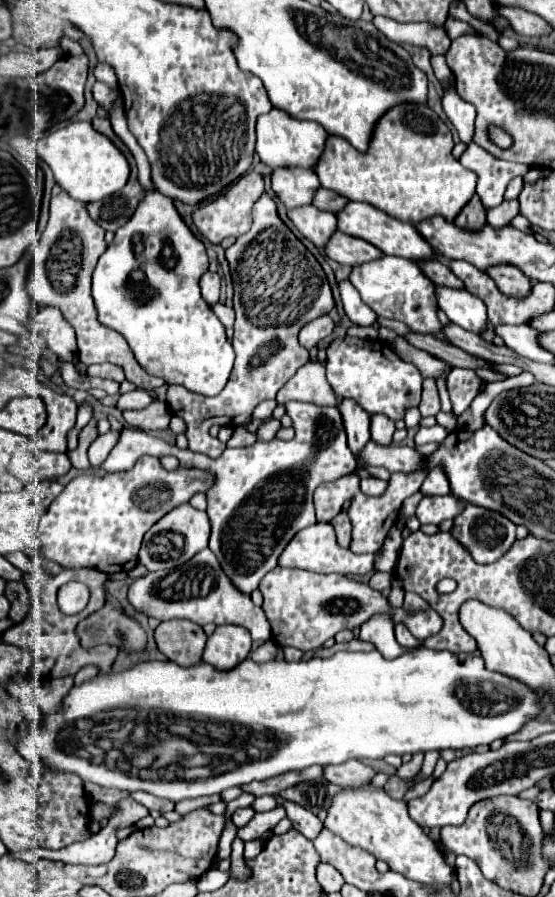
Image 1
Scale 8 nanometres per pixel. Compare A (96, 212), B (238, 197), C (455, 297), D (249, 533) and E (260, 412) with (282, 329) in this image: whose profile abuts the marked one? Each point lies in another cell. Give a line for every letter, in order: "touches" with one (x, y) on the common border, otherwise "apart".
A: apart
B: touches (251, 216)
C: apart
D: touches (206, 453)
E: touches (260, 402)

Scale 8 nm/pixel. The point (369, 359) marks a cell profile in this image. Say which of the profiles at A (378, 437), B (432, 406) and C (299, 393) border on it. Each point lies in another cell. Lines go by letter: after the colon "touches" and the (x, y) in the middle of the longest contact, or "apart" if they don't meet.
A: touches (384, 416)
B: touches (421, 392)
C: touches (329, 382)

